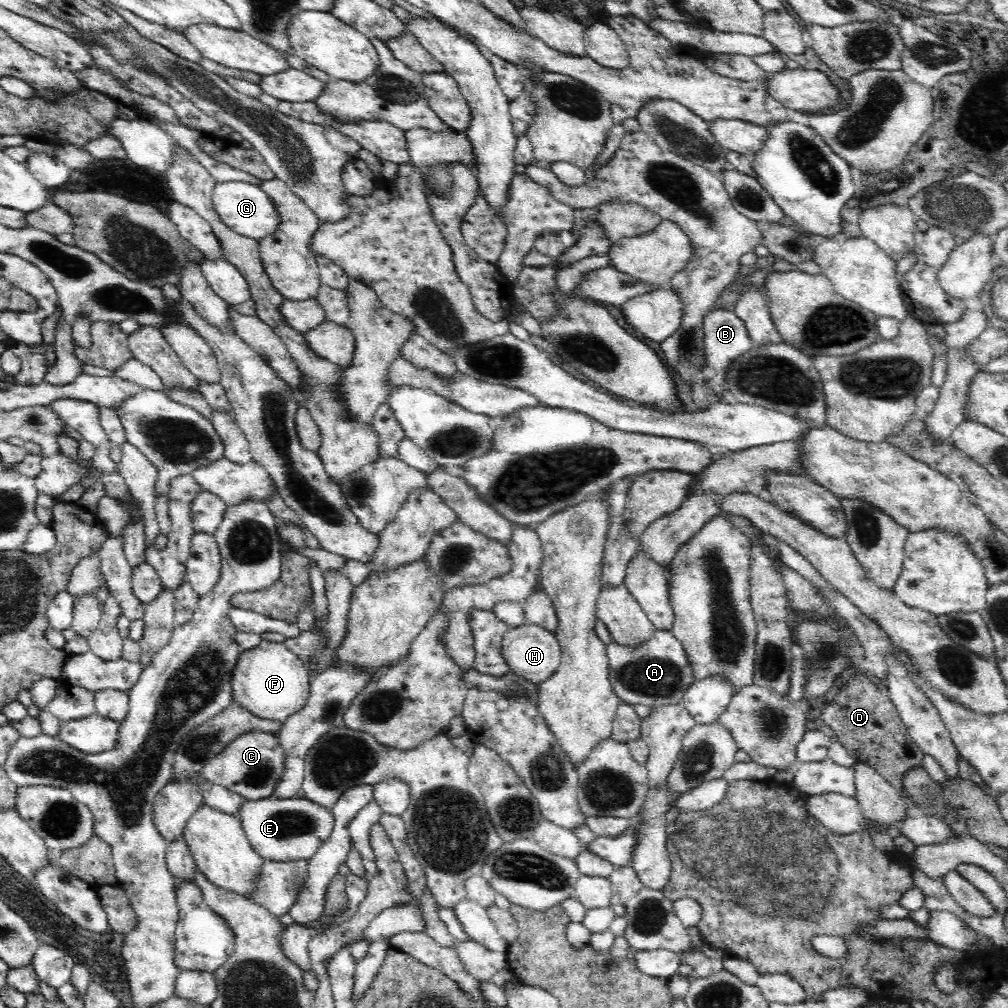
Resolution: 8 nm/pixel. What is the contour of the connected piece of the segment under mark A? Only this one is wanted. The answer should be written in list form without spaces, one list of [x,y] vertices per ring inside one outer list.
[[[666,629],[655,630],[646,640],[626,645],[612,641],[606,644],[608,679],[621,702],[647,707],[680,703],[684,692],[694,683],[682,643]]]

